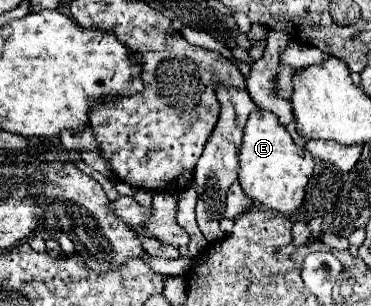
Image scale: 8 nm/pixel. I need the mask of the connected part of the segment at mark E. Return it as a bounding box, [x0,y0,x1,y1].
[239,110,313,214]

